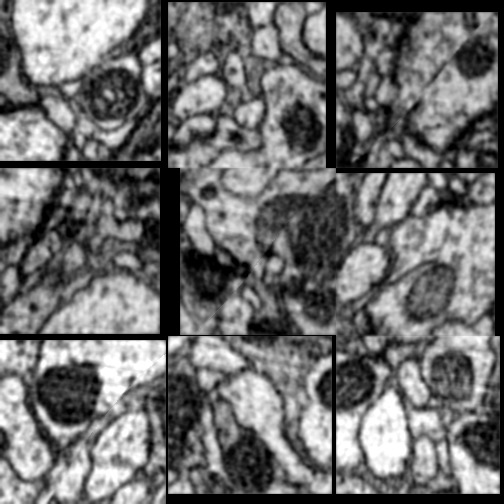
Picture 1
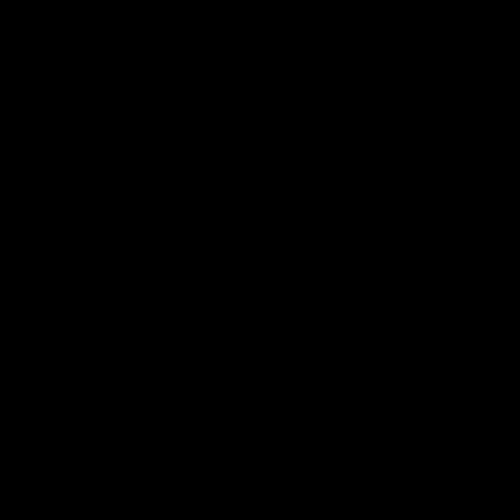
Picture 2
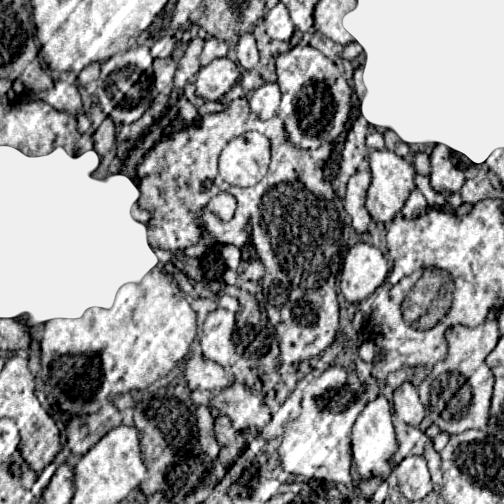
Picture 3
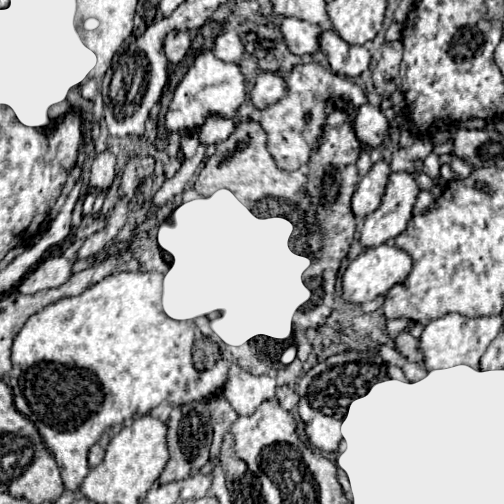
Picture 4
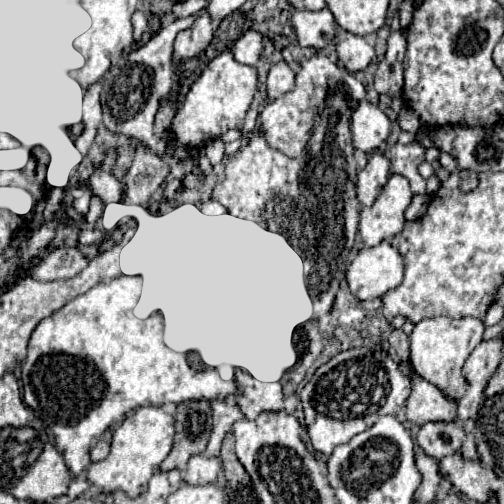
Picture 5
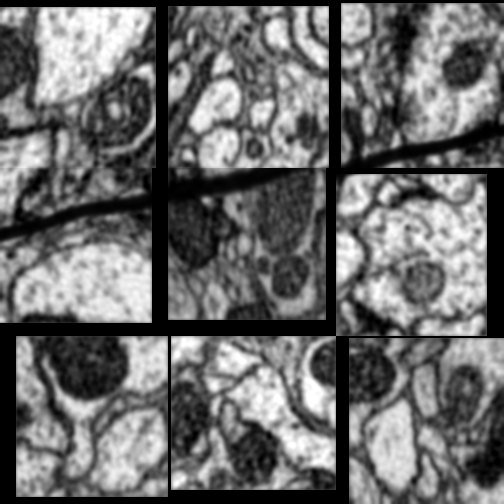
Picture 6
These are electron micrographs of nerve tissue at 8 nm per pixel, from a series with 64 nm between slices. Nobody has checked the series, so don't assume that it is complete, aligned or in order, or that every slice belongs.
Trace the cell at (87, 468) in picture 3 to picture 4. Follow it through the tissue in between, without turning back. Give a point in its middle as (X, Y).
(134, 461)

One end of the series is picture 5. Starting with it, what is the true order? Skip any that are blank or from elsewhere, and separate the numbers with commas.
5, 4, 6, 1, 3

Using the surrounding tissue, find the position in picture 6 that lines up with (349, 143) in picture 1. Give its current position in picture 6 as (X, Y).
(356, 131)

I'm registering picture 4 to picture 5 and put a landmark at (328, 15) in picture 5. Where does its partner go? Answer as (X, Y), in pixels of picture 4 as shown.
(328, 25)

